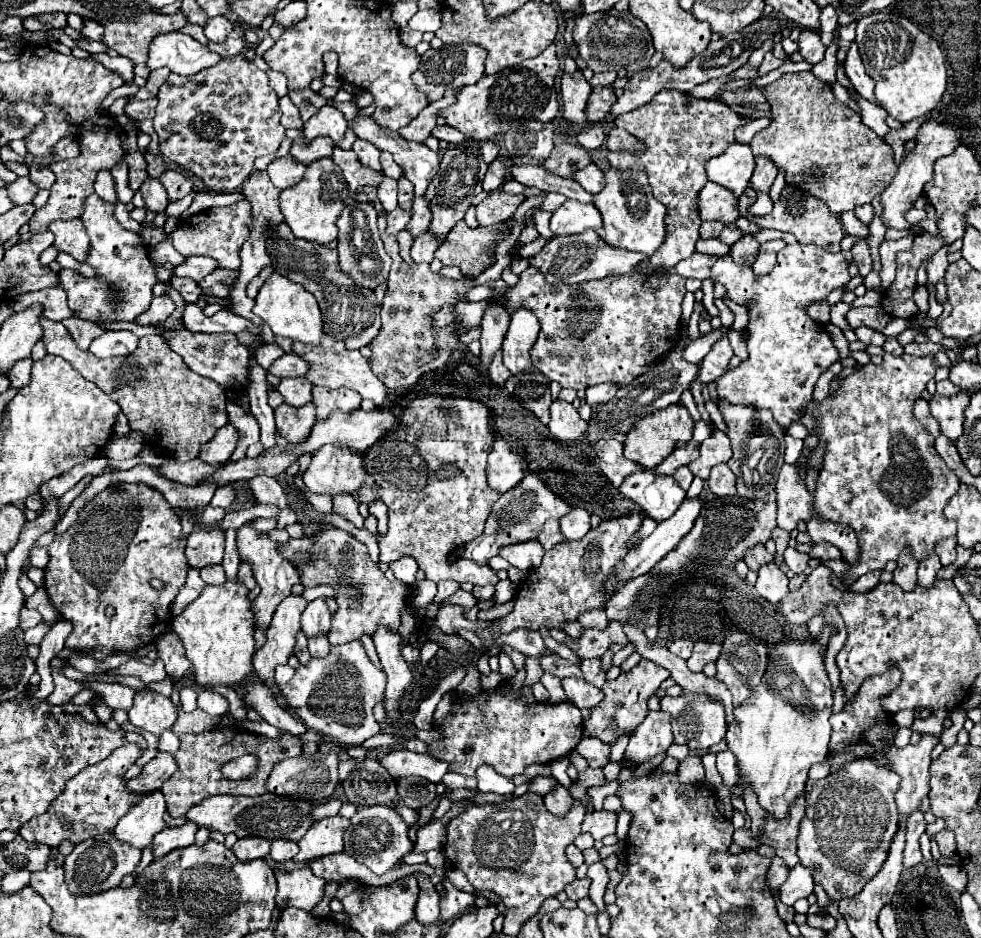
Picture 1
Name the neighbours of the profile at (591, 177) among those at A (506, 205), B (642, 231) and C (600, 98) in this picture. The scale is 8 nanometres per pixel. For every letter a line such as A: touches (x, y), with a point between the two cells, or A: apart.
A: apart
B: touches (603, 183)
C: apart

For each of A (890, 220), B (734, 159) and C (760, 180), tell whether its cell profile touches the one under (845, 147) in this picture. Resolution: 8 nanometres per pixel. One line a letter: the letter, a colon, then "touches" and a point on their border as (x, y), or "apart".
A: touches (891, 180)
B: touches (751, 150)
C: touches (770, 159)

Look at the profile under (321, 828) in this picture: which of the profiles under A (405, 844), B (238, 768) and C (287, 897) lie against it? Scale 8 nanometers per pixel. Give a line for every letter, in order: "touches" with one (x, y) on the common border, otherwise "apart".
A: touches (344, 834)
B: apart
C: touches (299, 862)

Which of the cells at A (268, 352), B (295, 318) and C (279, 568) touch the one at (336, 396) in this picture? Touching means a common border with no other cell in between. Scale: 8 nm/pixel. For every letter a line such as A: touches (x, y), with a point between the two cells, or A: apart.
A: apart
B: apart
C: apart

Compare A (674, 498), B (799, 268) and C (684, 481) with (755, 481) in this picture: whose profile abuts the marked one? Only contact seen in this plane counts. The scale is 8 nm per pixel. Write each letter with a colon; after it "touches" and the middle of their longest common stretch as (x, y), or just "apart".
A: apart
B: touches (755, 408)
C: apart

